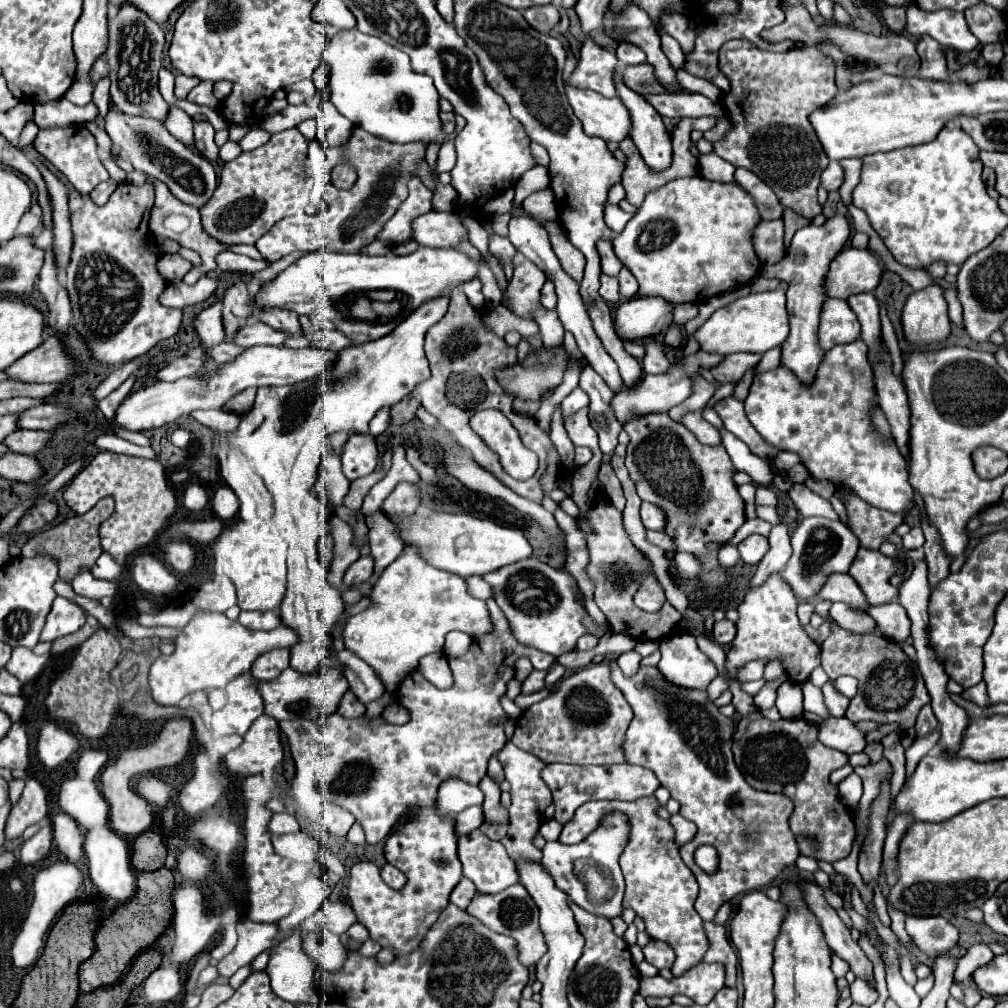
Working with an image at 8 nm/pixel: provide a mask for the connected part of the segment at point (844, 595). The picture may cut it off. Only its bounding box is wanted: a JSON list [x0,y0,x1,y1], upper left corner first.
[818,574,870,612]

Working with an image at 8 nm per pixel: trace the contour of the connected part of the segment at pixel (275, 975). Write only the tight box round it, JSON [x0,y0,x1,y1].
[264,936,320,1006]

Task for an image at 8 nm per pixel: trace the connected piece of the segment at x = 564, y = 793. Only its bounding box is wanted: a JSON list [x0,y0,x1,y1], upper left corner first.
[542,764,660,824]

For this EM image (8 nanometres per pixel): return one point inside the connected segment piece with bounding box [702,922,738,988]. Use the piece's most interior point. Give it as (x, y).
(721, 950)

